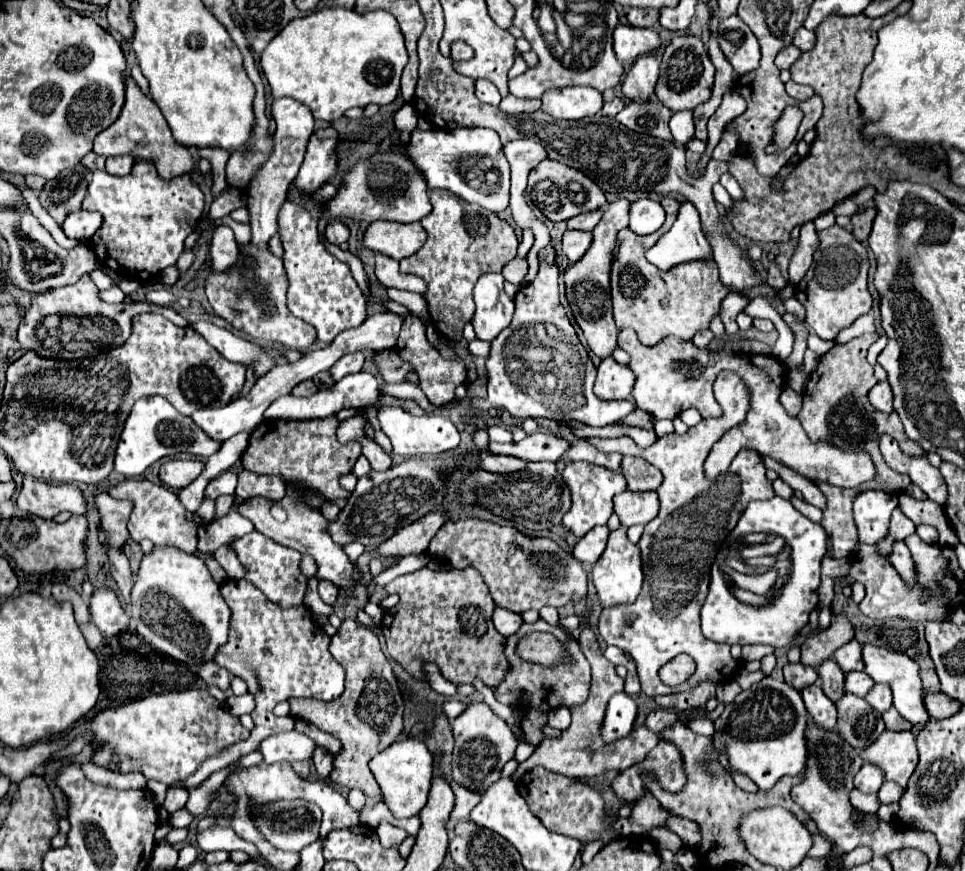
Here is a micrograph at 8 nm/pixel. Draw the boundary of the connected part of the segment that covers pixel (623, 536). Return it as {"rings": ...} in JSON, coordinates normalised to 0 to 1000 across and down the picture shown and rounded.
{"rings":[[[641,604],[637,611],[631,613],[631,622],[623,641],[615,650],[615,668],[623,689],[625,698],[637,693],[654,693],[660,689],[666,670],[666,650],[664,650],[664,634],[660,625],[654,625],[650,618],[650,606]]]}

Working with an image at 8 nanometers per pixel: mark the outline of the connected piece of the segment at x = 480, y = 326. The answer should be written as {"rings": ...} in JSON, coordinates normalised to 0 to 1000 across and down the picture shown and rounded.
{"rings":[[[501,315],[490,332],[494,356],[490,362],[490,377],[496,390],[509,393],[521,377],[530,372],[532,344],[521,333],[519,315]]]}

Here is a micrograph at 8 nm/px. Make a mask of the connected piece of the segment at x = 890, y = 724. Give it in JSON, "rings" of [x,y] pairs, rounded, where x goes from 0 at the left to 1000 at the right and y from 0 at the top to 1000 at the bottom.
{"rings":[[[927,813],[919,815],[919,820],[915,820],[915,827],[917,827],[919,838],[944,838],[946,836],[944,829],[940,829],[938,824],[934,824]]]}

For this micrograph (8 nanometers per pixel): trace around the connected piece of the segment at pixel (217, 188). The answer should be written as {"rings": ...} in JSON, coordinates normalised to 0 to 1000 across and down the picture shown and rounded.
{"rings":[[[215,168],[204,171],[204,177],[215,181],[221,191],[221,214],[219,214],[219,223],[221,225],[227,225],[233,216],[235,216],[235,209],[233,209],[233,188],[235,188],[235,172],[227,172],[225,168]]]}

